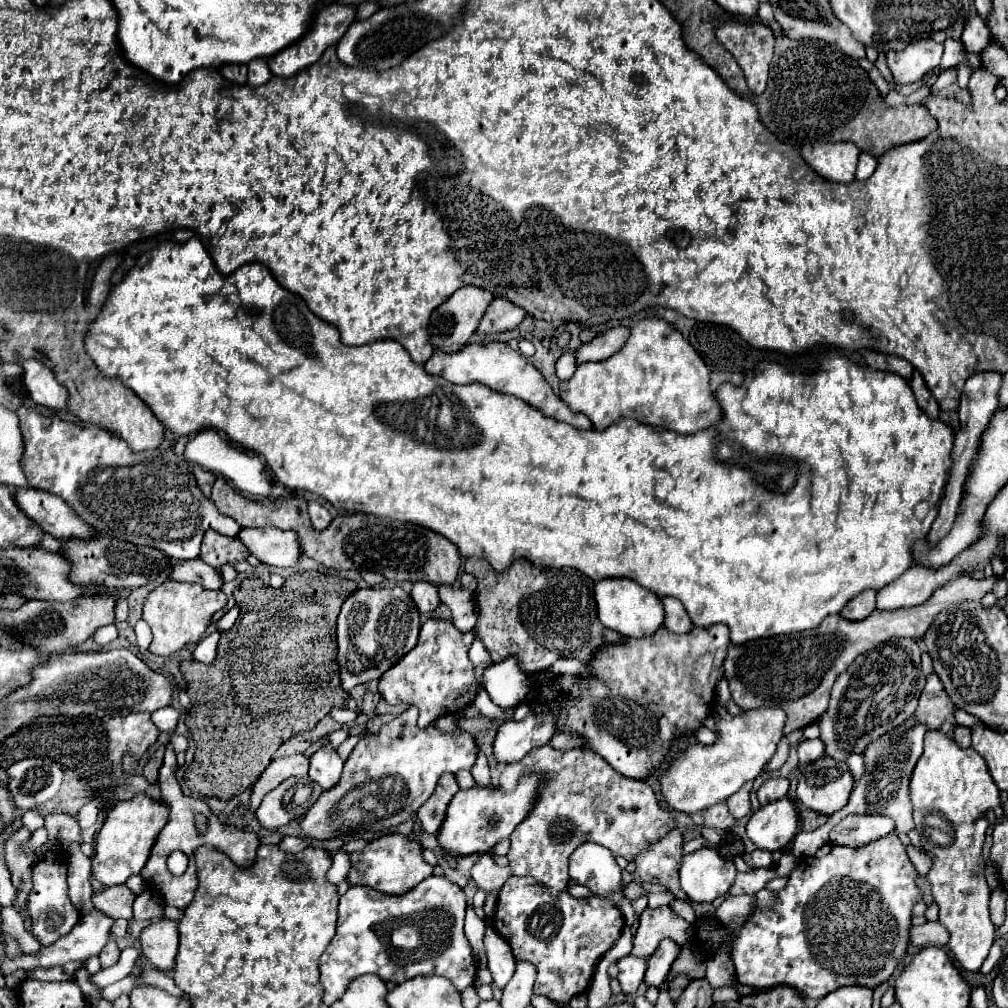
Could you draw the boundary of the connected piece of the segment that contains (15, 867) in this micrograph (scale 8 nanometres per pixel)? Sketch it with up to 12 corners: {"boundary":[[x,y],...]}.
{"boundary":[[19,829],[5,843],[5,859],[19,889],[15,909],[27,909],[31,867],[37,857],[19,853],[19,841],[29,837]]}

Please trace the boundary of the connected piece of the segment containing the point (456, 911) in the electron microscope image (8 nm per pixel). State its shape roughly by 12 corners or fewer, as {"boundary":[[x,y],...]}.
{"boundary":[[431,875],[405,895],[349,887],[319,957],[323,1003],[365,973],[403,983],[477,965],[467,901]]}

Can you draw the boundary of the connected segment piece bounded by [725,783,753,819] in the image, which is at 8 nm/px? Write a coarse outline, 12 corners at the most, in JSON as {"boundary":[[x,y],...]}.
{"boundary":[[753,783],[733,793],[725,803],[735,819],[751,813],[749,791]]}

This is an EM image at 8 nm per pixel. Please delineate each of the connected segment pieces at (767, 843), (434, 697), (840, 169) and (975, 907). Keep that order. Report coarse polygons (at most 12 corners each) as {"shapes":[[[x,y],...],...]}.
{"shapes":[[[787,797],[761,805],[747,823],[749,839],[783,849],[799,827]],[[427,619],[419,643],[379,679],[421,725],[469,707],[475,633]],[[851,141],[815,143],[803,159],[833,183],[851,183],[861,151]],[[925,733],[915,829],[947,945],[979,971],[995,941],[981,855],[999,789],[983,757]]]}

